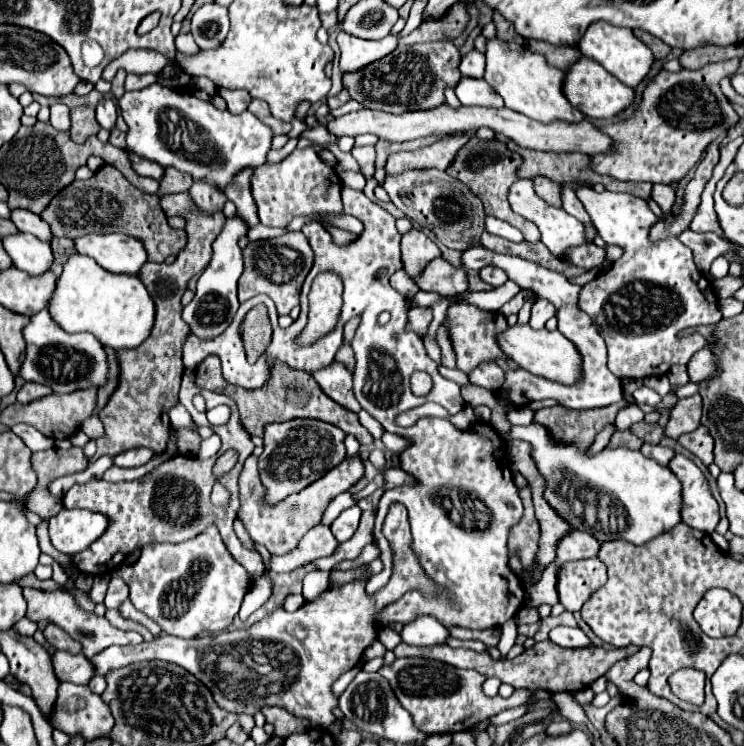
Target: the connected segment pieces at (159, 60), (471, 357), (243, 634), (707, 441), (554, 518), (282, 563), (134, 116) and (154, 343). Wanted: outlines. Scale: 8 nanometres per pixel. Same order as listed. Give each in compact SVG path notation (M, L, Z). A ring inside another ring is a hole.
M132 49L126 51L124 55L120 55L118 59L114 59L102 73L104 81L112 81L112 77L116 75L118 69L124 69L126 73L158 73L164 69L164 65L168 65L168 57L164 57L158 51L152 49Z
M458 303L458 305L452 305L446 313L446 319L444 323L448 327L448 333L450 333L450 341L454 345L454 353L456 353L456 363L458 363L458 369L464 371L464 373L470 373L478 363L482 361L494 361L498 357L502 357L502 351L496 343L496 335L502 333L504 329L508 329L508 323L506 323L506 317L502 313L492 313L492 311L482 311L474 305L468 305L468 303Z
M398 503L392 505L390 515L386 517L386 523L384 523L384 535L390 539L392 549L394 549L394 575L388 581L388 585L372 597L364 591L366 579L358 577L358 579L354 579L352 583L346 583L346 585L332 585L332 589L326 589L316 599L306 601L294 613L284 611L284 607L276 607L268 617L254 623L250 629L222 631L222 633L216 633L216 635L196 637L196 639L180 639L180 637L160 635L160 637L154 637L154 641L150 641L150 643L144 641L136 647L108 647L108 649L104 649L104 653L98 653L92 659L94 669L96 669L98 675L106 675L112 669L120 669L120 667L140 663L140 661L160 659L160 661L176 663L176 665L184 667L188 673L196 675L196 679L200 683L208 685L208 689L214 695L214 701L218 703L218 707L222 707L226 711L254 715L262 707L276 705L276 707L282 707L296 717L308 719L312 727L326 729L330 723L334 723L332 709L338 705L338 699L332 695L332 689L330 689L332 683L342 673L346 673L348 669L358 665L364 649L372 641L376 641L376 637L378 637L378 629L372 625L372 613L382 609L386 603L400 599L406 591L410 591L412 589L412 577L418 577L418 575L412 575L412 571L420 571L416 567L416 563L412 563L412 559L414 559L414 553L410 549L412 535L410 535L410 523L408 523L408 513L406 513L404 505L398 505Z
M700 425L696 431L692 433L686 433L678 439L678 443L688 449L690 453L694 453L698 459L702 459L704 465L710 465L714 461L714 455L712 455L712 447L714 447L714 441L708 433L708 429L704 425Z
M544 497L534 499L534 507L536 519L540 521L540 545L536 553L536 565L540 565L540 569L546 569L554 561L556 543L560 541L560 537L564 537L564 533L570 531L570 525L554 513Z
M316 525L312 527L312 531L308 531L302 541L298 543L296 549L292 549L286 555L272 556L270 561L270 571L276 573L291 572L299 567L305 566L320 559L320 557L328 557L334 553L334 549L338 547L336 539L332 537L328 527Z
M162 85L128 91L118 105L128 125L126 143L130 151L162 167L176 167L190 173L196 181L204 179L220 189L224 189L238 171L264 165L274 137L272 129L248 111L242 115L218 111L192 93L178 93Z
M188 191L162 197L160 205L166 215L182 215L186 219L188 243L178 253L172 265L146 263L144 269L140 269L138 273L140 281L144 281L144 287L148 289L148 293L152 293L152 299L156 301L156 325L152 329L152 337L148 337L148 341L144 341L140 349L118 349L116 351L116 359L120 365L120 381L114 393L110 395L106 407L100 409L98 413L100 421L104 423L104 437L96 439L98 451L94 459L100 459L102 455L118 455L134 447L148 447L156 453L166 451L168 429L170 429L168 411L178 401L180 379L184 373L182 345L186 341L186 335L190 333L188 323L182 319L180 297L184 295L188 281L194 275L200 275L202 269L208 265L212 257L212 243L222 231L224 221L226 221L222 211L200 213L192 197L188 197Z

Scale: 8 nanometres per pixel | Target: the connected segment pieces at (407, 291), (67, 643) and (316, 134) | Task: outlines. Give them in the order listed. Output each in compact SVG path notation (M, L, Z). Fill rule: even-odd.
M404 269L396 271L392 277L390 277L390 285L402 295L402 297L414 297L420 289L416 283L412 283L412 279L406 275Z
M48 623L44 629L44 635L54 649L64 649L68 653L80 653L80 643L72 641L72 637L68 637L68 633L64 633L64 629L60 629L58 625Z
M322 123L316 125L316 127L312 127L312 129L308 129L308 131L304 133L304 137L312 139L312 141L316 141L316 143L336 143L336 141L338 141L338 137L332 135Z

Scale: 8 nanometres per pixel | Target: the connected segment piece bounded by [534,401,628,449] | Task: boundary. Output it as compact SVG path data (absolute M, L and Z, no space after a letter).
M620 401L616 405L608 405L602 409L588 409L588 411L572 411L558 405L550 409L538 409L534 421L546 425L556 439L576 443L582 449L586 449L588 445L592 445L594 437L602 431L604 419L608 423L614 423L618 409L626 405L628 403Z

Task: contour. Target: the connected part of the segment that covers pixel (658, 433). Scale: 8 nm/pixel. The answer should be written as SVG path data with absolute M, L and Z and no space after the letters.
M640 421L636 425L632 425L632 431L642 439L642 441L648 441L648 443L660 443L664 439L664 427L660 427L658 423L646 423L646 421Z

